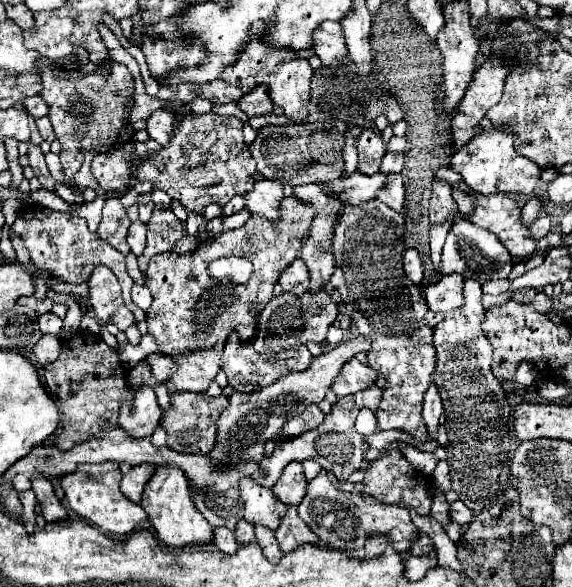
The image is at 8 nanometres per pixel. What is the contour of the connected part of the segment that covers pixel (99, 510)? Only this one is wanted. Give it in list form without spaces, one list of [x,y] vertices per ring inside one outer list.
[[[104,462],[104,464],[84,466],[84,468],[76,470],[74,474],[66,474],[66,478],[60,480],[60,486],[66,492],[70,508],[78,516],[96,524],[106,534],[126,536],[126,534],[132,534],[138,528],[138,524],[148,518],[148,514],[142,510],[140,504],[130,502],[120,492],[120,480],[122,480],[122,472],[118,468],[118,462]]]

